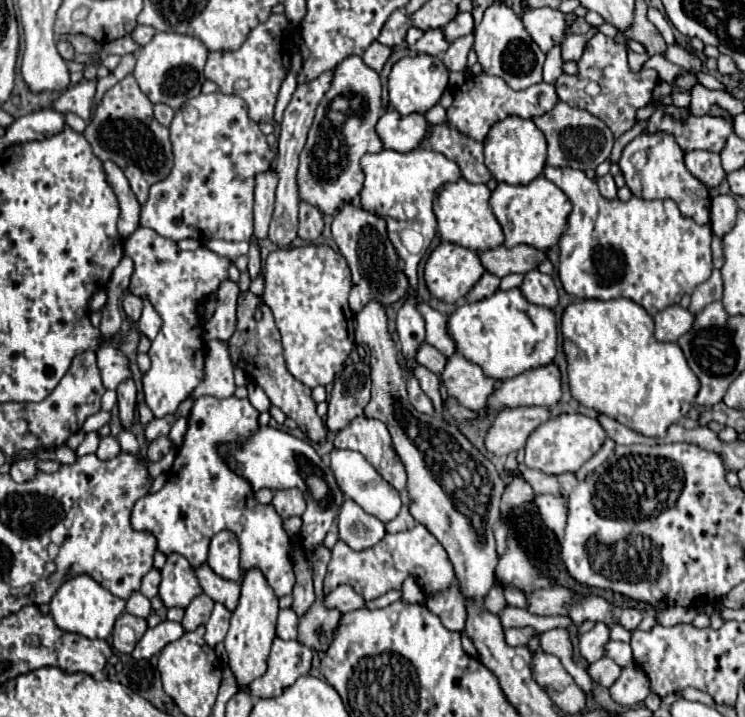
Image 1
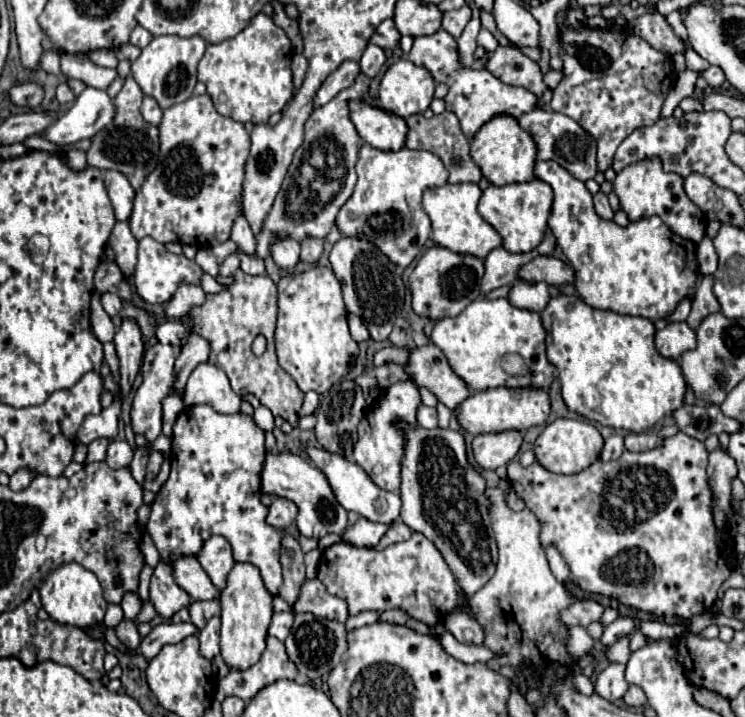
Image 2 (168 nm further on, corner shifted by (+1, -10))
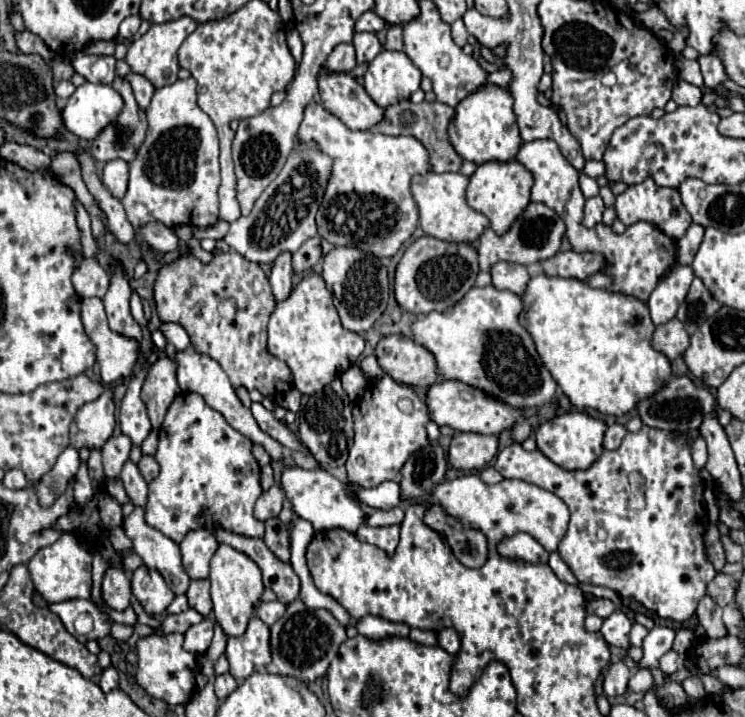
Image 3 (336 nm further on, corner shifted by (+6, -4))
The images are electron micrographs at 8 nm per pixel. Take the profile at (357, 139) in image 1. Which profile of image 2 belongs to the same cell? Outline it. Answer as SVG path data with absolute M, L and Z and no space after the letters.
M361 74L355 84L347 90L341 90L333 100L329 100L325 106L313 110L313 114L309 116L307 124L305 124L305 142L301 144L301 148L295 152L293 164L289 166L289 172L281 184L281 190L275 198L275 204L271 208L271 212L267 214L261 232L255 236L257 240L257 248L255 254L259 258L269 258L271 256L271 242L273 238L293 238L297 242L303 242L307 238L325 238L329 234L329 230L333 228L333 220L341 208L341 204L345 204L345 200L349 200L351 192L353 192L353 184L357 182L357 174L355 174L355 162L357 162L357 144L361 144L357 130L353 128L353 122L349 120L349 108L347 108L347 100L361 100L363 92L369 88L369 78L365 74Z

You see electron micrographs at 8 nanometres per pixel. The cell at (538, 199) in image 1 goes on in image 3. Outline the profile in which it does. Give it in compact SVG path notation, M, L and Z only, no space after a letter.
M486 162L480 164L476 172L470 176L466 200L470 208L474 208L490 220L492 230L496 230L496 234L506 234L508 226L512 226L512 222L516 222L516 218L520 218L520 214L524 212L524 206L528 206L530 190L532 174L528 174L528 170L520 162Z

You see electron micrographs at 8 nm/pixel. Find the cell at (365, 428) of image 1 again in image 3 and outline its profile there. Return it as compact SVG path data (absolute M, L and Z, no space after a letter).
M384 376L366 388L364 396L356 402L354 410L354 444L346 462L348 478L364 488L378 486L386 480L396 480L408 456L428 444L426 422L430 420L426 402L414 388Z

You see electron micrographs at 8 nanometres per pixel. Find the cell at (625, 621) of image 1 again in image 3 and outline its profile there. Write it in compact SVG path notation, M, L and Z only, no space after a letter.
M616 610L608 618L604 618L604 624L602 624L602 630L600 632L602 632L602 636L604 636L604 640L608 644L628 648L630 646L630 642L628 642L630 628L632 628L632 622L628 620L628 616L624 612Z

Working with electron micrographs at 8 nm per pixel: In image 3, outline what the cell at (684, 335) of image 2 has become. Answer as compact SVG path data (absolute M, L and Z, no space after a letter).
M674 318L674 320L666 322L666 324L656 326L652 346L658 352L666 354L670 360L674 360L690 346L690 336L684 330L684 326L680 326L680 320Z

